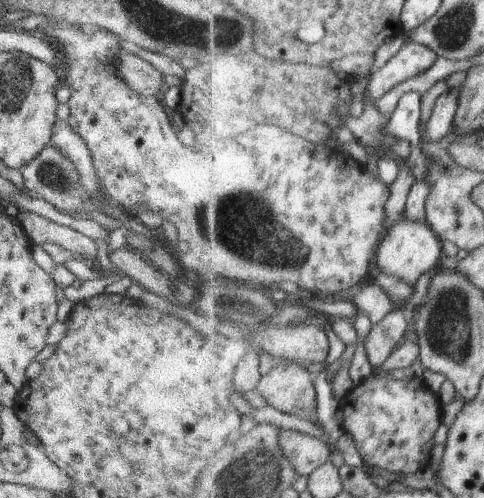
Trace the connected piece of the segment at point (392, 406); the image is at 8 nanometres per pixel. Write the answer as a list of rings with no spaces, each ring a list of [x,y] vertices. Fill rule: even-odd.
[[[372,372],[347,396],[341,410],[344,412],[345,431],[352,437],[365,464],[403,477],[415,476],[415,472],[433,468],[429,450],[435,445],[435,432],[443,428],[443,404],[439,400],[439,392],[431,392],[421,378],[397,380]]]

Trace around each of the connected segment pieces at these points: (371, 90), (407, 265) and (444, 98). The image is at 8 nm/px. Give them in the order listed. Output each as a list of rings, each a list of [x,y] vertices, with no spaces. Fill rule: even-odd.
[[[407,43],[405,46],[401,46],[399,52],[395,56],[391,56],[391,60],[387,64],[383,64],[381,70],[377,70],[375,74],[370,75],[368,86],[365,88],[366,95],[363,94],[363,103],[365,102],[365,98],[368,98],[370,101],[378,100],[382,94],[397,84],[411,80],[415,76],[422,76],[427,70],[434,67],[438,58],[437,53],[423,44]]]
[[[403,218],[389,227],[382,237],[375,265],[378,271],[401,276],[407,284],[417,285],[427,272],[438,270],[442,256],[442,241],[426,221]]]
[[[448,89],[436,101],[433,115],[428,121],[426,132],[420,139],[420,146],[429,144],[429,142],[439,142],[442,138],[451,133],[451,124],[453,124],[457,110],[459,108],[459,96],[461,92],[459,89]]]

